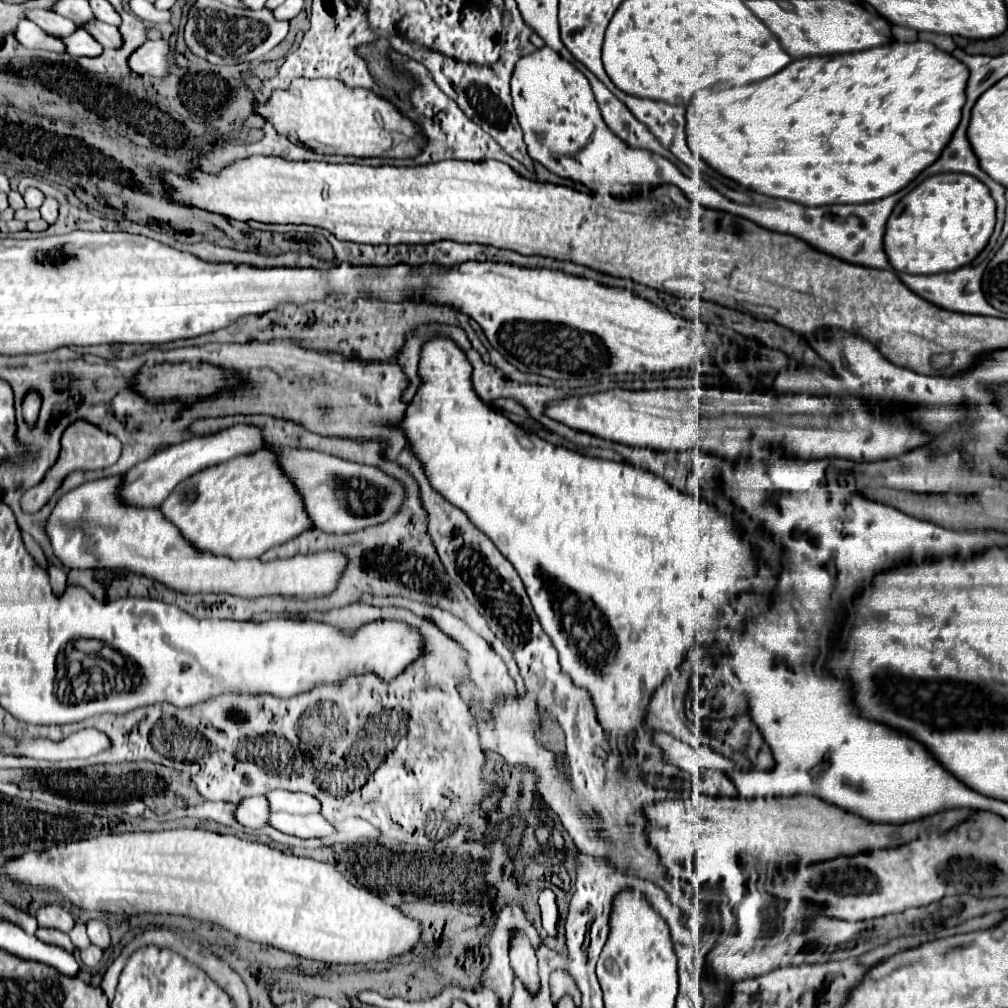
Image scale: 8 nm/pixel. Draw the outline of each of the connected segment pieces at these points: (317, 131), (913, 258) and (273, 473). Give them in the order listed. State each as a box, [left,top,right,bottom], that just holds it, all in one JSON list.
[[254,79,422,157],[884,173,996,275],[162,451,312,561]]

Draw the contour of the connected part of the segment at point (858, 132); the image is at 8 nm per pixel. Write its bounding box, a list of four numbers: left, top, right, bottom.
[686,41,968,207]

